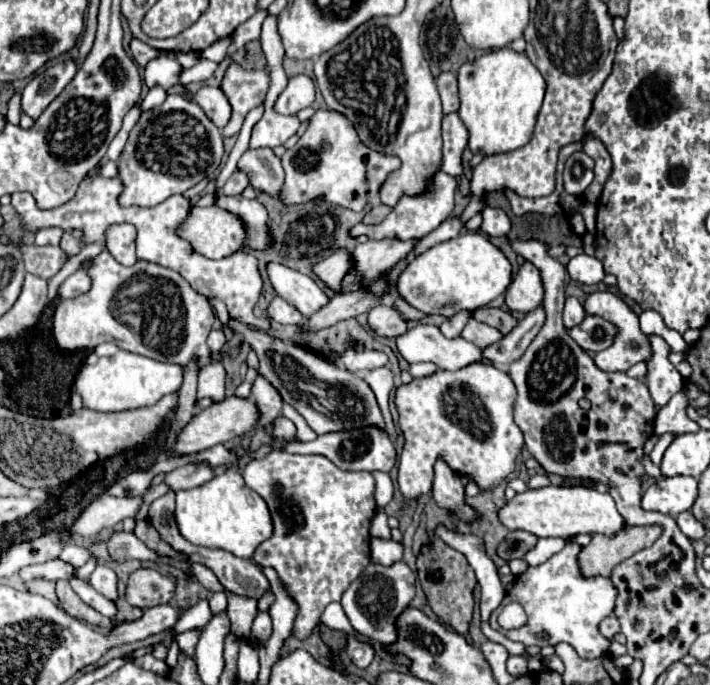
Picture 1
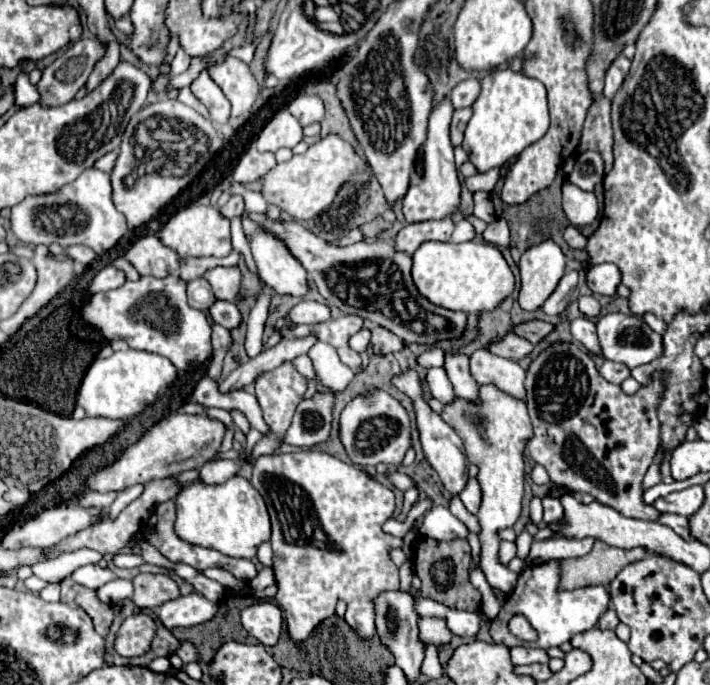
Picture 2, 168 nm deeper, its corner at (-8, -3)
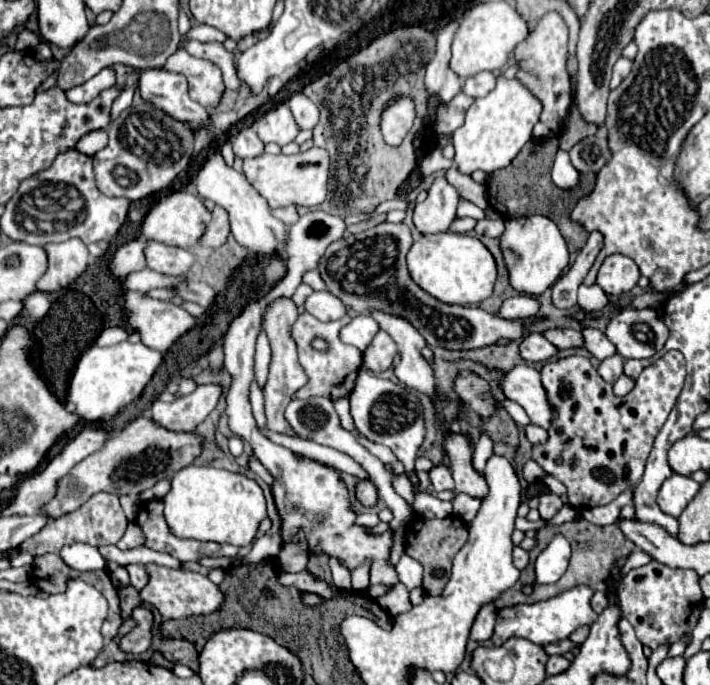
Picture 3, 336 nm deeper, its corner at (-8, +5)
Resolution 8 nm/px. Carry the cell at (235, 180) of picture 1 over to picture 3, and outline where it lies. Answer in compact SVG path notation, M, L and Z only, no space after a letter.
M220 206L212 210L212 220L208 224L208 230L200 238L200 246L204 248L220 248L230 234L230 224L228 224L228 212Z

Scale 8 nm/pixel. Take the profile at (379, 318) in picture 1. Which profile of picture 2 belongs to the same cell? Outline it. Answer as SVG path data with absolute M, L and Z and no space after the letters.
M376 326L372 330L372 346L376 352L380 354L388 354L388 352L398 352L404 348L404 342L400 338L396 338L396 334L392 334L390 330L384 330L382 326Z

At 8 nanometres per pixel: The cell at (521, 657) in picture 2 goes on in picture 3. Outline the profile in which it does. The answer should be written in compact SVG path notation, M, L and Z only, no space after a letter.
M560 640L560 642L548 644L548 646L544 646L544 648L546 648L548 654L566 654L566 652L570 652L574 646L576 646L576 644L574 644L572 640Z

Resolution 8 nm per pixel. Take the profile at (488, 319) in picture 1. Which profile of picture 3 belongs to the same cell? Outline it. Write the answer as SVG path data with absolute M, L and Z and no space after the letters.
M556 328L556 330L548 330L544 336L554 346L558 346L558 348L580 348L580 346L584 346L584 336L578 330L562 330L562 328Z

